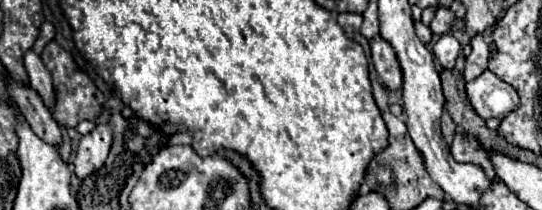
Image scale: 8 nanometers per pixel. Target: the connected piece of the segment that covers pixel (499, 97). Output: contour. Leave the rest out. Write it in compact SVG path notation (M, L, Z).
M484 71L474 81L466 83L466 95L474 111L484 117L502 119L518 107L518 93L508 83L498 79L492 71Z

